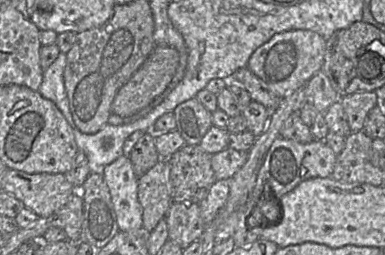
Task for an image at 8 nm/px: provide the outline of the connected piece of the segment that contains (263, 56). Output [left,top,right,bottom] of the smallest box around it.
[247,30,326,98]

